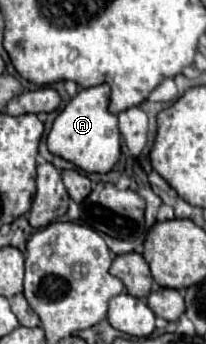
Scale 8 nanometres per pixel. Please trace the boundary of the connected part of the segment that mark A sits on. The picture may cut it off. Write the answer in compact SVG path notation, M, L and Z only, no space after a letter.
M107 84L83 88L55 118L53 128L47 136L49 150L73 162L83 172L101 172L101 174L109 172L121 156L121 134L117 126L117 116L111 114L107 106L109 106Z

